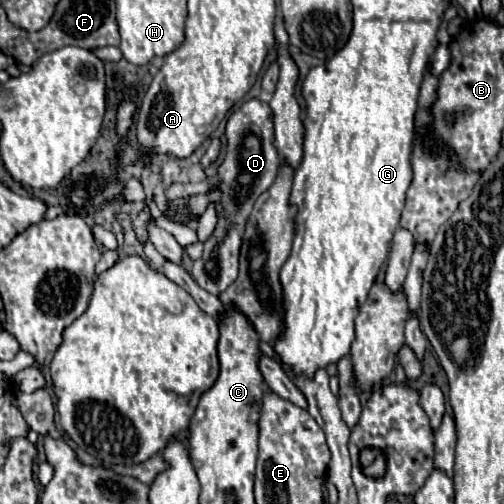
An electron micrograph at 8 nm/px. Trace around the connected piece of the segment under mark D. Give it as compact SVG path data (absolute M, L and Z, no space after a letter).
M258 98L248 100L242 108L238 108L228 124L226 124L226 136L228 136L228 148L224 164L218 168L220 178L220 190L222 190L222 206L224 216L218 220L218 226L204 242L204 254L200 260L192 266L192 278L198 282L200 288L204 288L210 294L224 292L238 276L238 252L240 252L240 238L244 232L244 222L248 220L248 214L252 212L252 204L256 198L272 186L278 174L278 152L272 144L272 120L270 120L270 106L262 104Z

